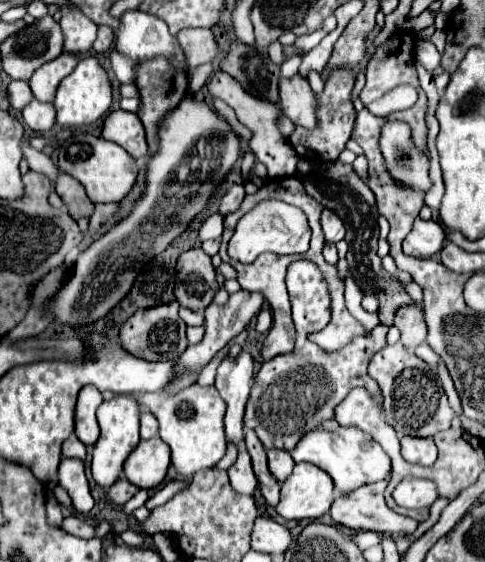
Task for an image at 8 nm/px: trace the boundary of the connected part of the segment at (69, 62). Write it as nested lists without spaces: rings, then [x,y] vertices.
[[[62,53],[54,61],[48,61],[46,65],[42,65],[30,79],[30,87],[32,87],[34,97],[38,101],[54,101],[54,95],[56,95],[60,81],[74,71],[76,63],[78,63],[76,55]]]

